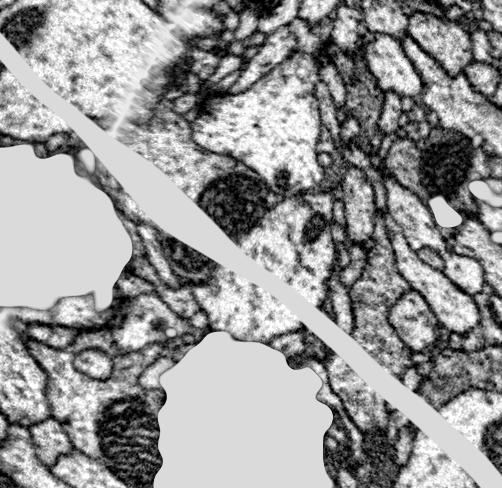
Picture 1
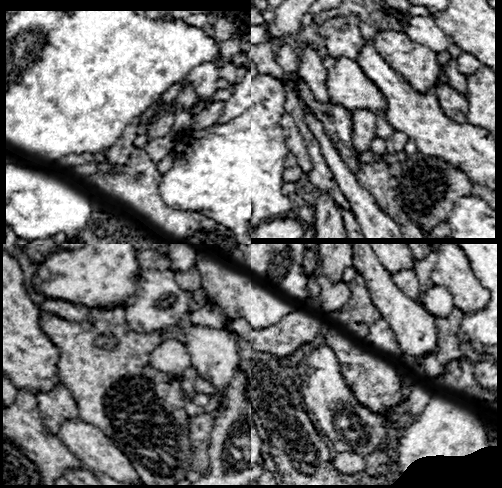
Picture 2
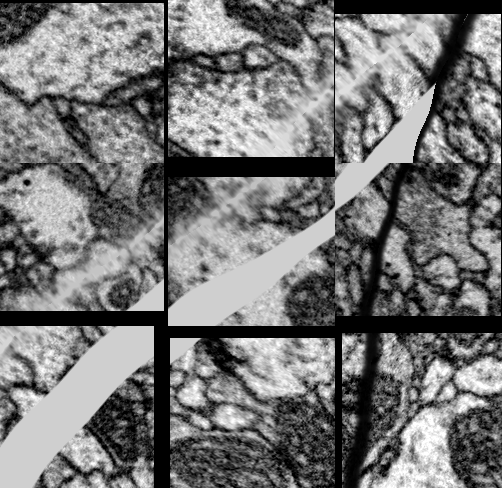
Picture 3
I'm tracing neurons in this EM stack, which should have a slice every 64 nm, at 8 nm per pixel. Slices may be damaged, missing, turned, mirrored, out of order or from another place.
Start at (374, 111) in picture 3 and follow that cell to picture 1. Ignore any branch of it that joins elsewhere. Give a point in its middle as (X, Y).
(389, 120)

